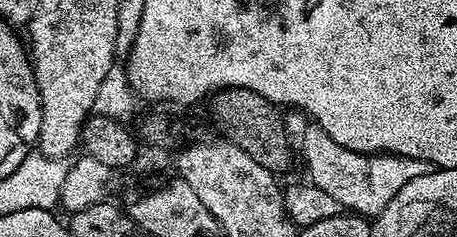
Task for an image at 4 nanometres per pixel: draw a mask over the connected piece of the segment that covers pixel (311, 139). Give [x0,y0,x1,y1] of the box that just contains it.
[303,124,429,216]

